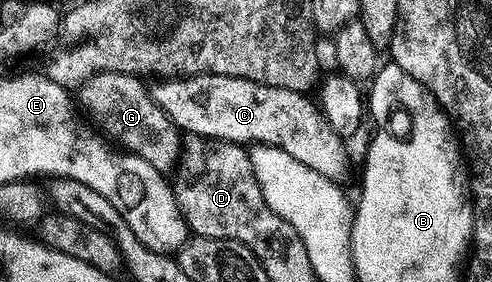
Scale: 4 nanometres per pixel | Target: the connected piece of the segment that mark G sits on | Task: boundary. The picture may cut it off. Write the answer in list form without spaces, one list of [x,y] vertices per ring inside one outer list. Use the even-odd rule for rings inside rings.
[[[116,71],[94,73],[76,90],[76,102],[81,113],[111,143],[119,142],[114,144],[123,151],[135,154],[140,160],[152,164],[152,168],[163,172],[175,169],[180,152],[180,131],[170,121],[170,117],[155,105],[147,87],[139,77],[132,74],[118,74]]]

